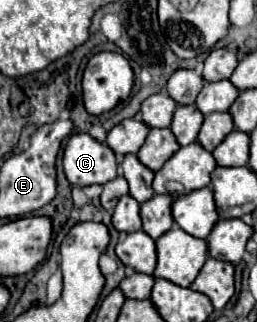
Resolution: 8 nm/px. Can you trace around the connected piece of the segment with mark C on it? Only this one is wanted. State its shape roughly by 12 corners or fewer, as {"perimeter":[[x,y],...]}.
{"perimeter":[[87,133],[63,151],[71,185],[105,185],[115,153]]}

